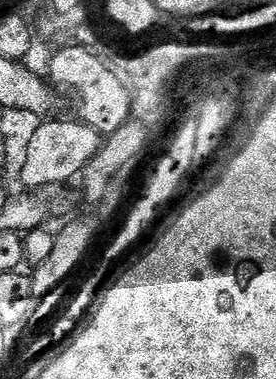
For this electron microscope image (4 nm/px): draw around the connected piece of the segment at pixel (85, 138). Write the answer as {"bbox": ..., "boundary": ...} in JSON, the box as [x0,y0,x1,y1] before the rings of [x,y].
{"bbox":[20,120,103,190],"boundary":[[[53,120],[42,121],[41,127],[36,129],[35,136],[28,145],[27,152],[20,155],[21,162],[21,182],[22,187],[29,190],[43,190],[46,186],[61,186],[78,177],[84,171],[85,165],[101,150],[103,136],[99,132],[95,132],[95,128],[91,128],[85,122],[80,120],[72,120],[73,122],[49,122]]]}

